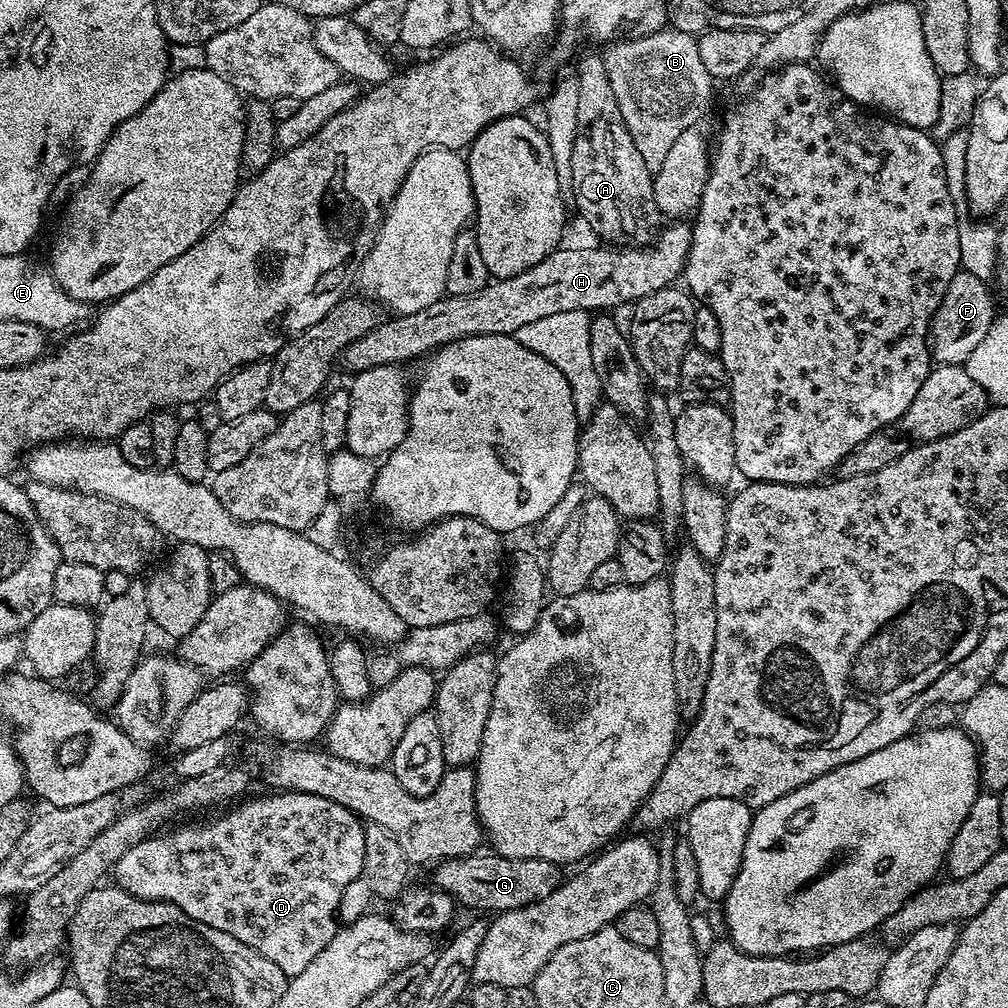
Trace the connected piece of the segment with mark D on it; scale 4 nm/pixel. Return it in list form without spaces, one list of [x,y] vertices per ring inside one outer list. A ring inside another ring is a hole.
[[[277,791],[268,795],[272,796],[245,799],[217,820],[153,835],[122,854],[114,877],[119,887],[140,900],[165,900],[190,914],[190,918],[238,938],[238,942],[258,950],[262,958],[270,958],[291,978],[302,974],[338,931],[336,911],[342,892],[354,878],[364,875],[366,838],[360,817],[330,798],[305,792]]]

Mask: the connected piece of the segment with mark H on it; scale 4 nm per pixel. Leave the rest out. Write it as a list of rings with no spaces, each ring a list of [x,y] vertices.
[[[672,222],[657,235],[651,244],[643,248],[625,247],[621,250],[616,246],[600,246],[604,248],[555,248],[550,255],[542,258],[538,266],[530,266],[530,270],[522,270],[522,274],[514,274],[514,278],[505,280],[493,279],[478,294],[469,296],[443,295],[440,299],[430,302],[426,310],[418,310],[405,316],[393,315],[381,319],[380,324],[350,346],[342,357],[342,364],[355,374],[362,370],[370,370],[374,366],[400,364],[414,356],[423,357],[452,340],[461,340],[463,336],[515,336],[522,326],[530,326],[530,322],[538,322],[538,318],[550,318],[550,314],[563,312],[587,312],[593,310],[612,310],[619,304],[631,306],[643,296],[654,294],[663,288],[673,287],[681,279],[684,264],[688,261],[692,246],[692,229],[687,223]]]

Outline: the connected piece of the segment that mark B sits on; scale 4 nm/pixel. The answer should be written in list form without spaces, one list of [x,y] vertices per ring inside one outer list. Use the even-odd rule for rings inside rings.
[[[674,26],[654,34],[620,38],[609,43],[607,48],[608,52],[603,53],[604,65],[610,74],[614,98],[618,98],[618,110],[622,110],[624,125],[630,130],[630,138],[634,138],[634,146],[638,146],[638,154],[642,154],[646,166],[655,174],[682,130],[697,127],[701,123],[699,120],[707,114],[712,104],[712,75],[698,52],[697,37],[690,32],[680,32]]]

